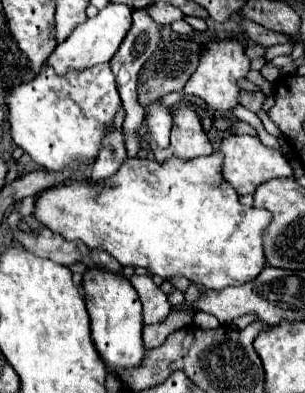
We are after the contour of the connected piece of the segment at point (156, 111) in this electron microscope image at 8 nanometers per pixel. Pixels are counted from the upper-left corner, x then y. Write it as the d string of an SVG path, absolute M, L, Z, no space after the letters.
M159 102L151 104L145 108L149 112L149 134L153 136L153 140L159 144L159 146L167 146L169 144L169 130L171 130L171 112L161 108Z

